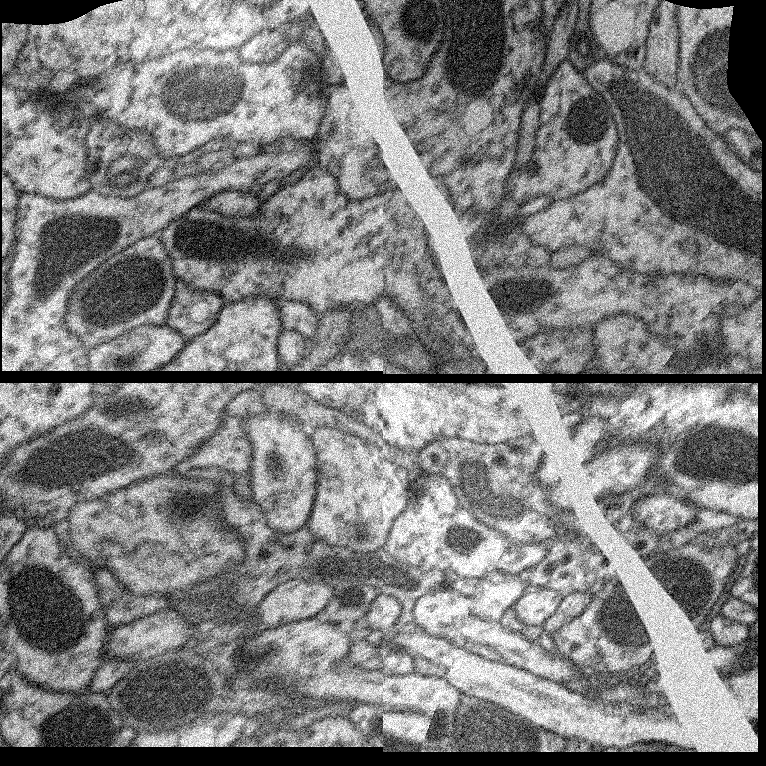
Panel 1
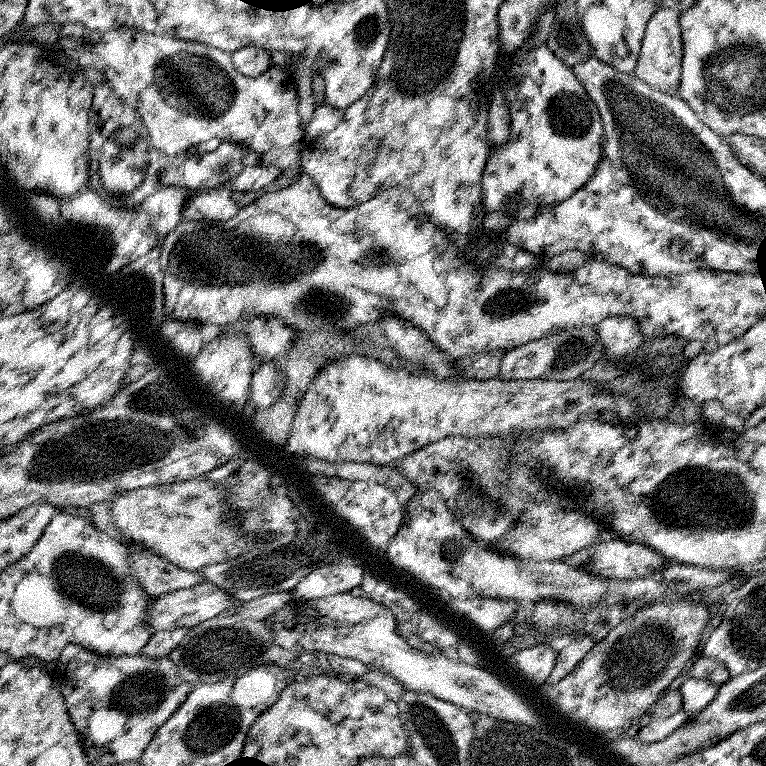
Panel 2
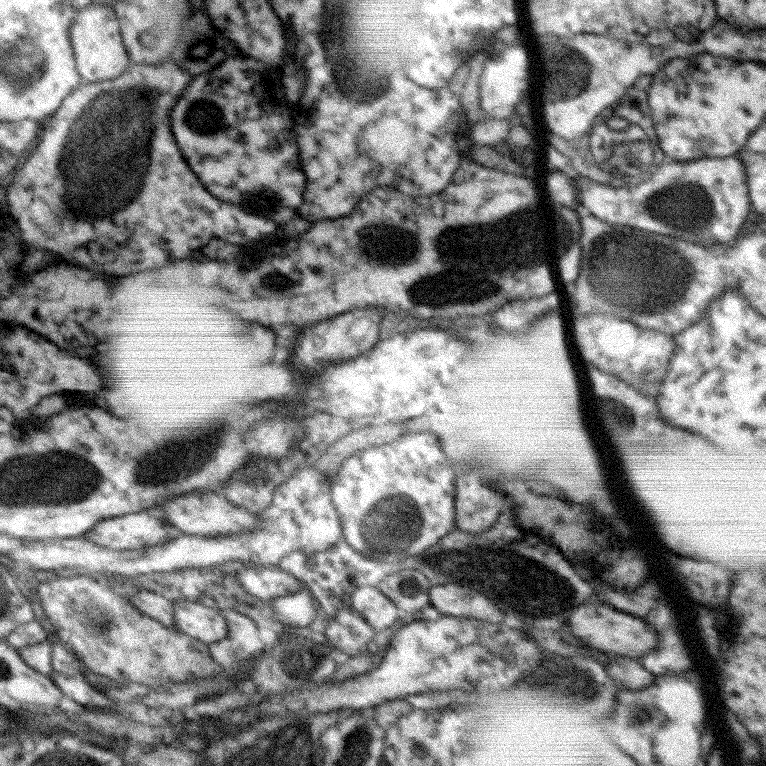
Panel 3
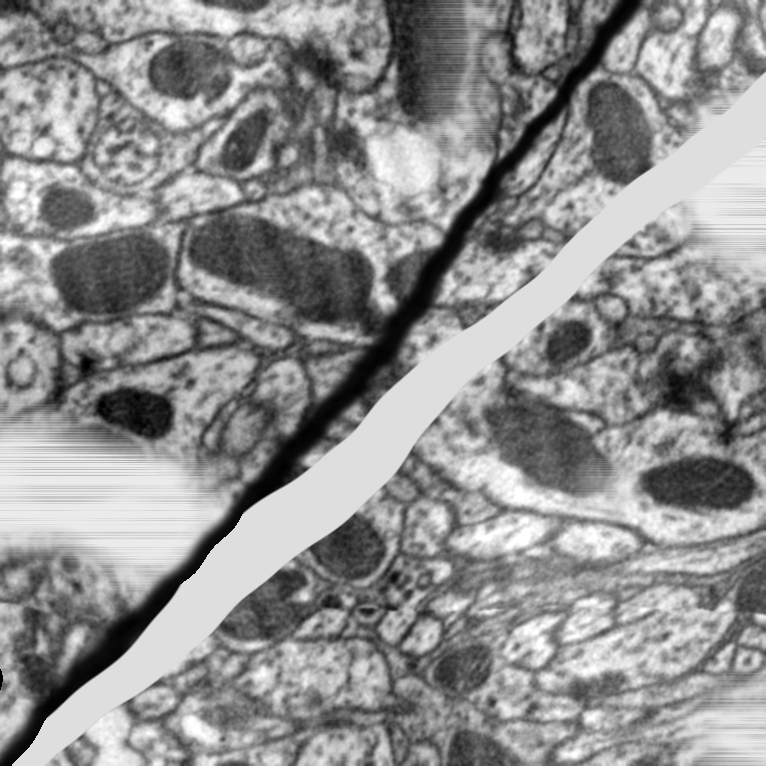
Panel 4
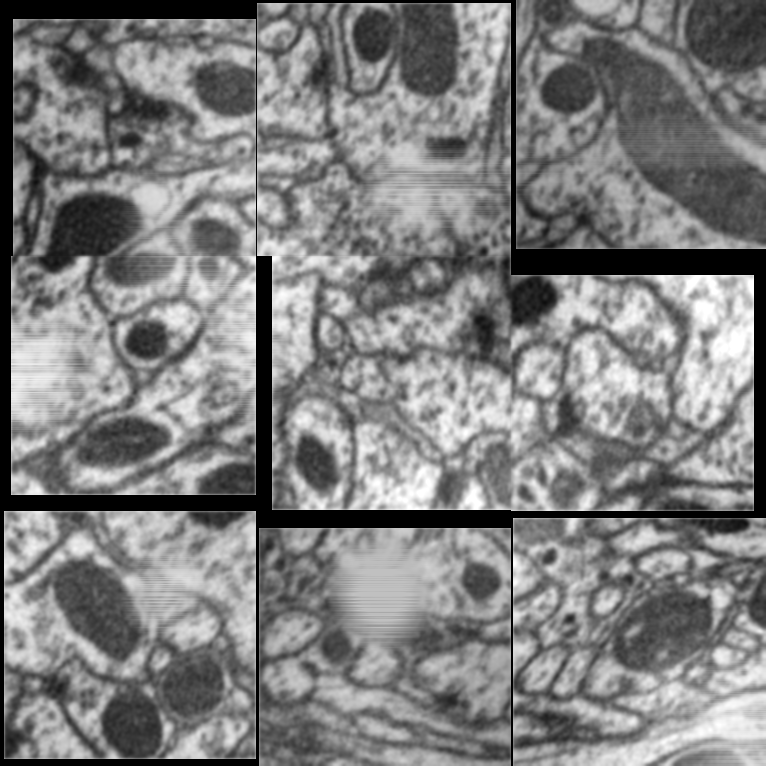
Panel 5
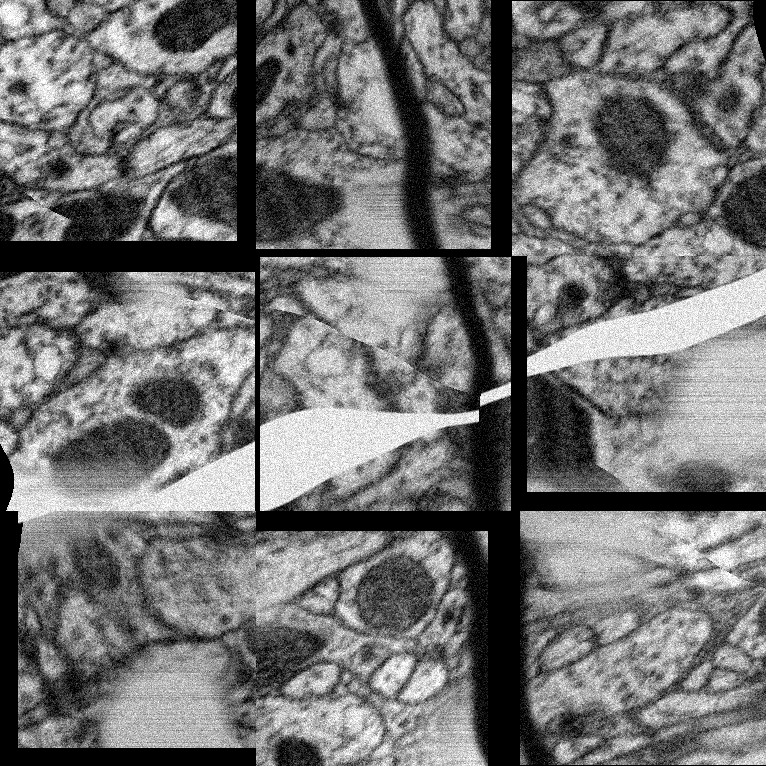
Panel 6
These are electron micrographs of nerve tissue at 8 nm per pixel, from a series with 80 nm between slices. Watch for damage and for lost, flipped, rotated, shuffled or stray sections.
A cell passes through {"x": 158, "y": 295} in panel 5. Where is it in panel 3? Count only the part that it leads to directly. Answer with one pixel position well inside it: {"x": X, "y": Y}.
{"x": 663, "y": 283}

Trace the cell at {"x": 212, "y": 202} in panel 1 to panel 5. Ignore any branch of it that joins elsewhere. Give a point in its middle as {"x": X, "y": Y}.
{"x": 273, "y": 208}

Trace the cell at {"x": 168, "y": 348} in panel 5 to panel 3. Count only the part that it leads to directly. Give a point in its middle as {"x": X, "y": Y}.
{"x": 637, "y": 355}

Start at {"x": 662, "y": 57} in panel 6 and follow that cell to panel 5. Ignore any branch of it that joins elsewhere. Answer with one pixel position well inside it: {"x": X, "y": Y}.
{"x": 658, "y": 16}

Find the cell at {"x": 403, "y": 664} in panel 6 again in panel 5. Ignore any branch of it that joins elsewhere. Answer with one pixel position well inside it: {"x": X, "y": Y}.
{"x": 378, "y": 666}

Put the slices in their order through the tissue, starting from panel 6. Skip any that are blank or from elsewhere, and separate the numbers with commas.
6, 4, 3, 2, 1, 5

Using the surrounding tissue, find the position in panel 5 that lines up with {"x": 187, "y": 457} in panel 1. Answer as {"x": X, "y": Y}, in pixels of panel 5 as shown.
{"x": 232, "y": 440}

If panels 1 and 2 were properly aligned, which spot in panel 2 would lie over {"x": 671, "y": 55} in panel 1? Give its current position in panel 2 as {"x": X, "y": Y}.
{"x": 670, "y": 64}

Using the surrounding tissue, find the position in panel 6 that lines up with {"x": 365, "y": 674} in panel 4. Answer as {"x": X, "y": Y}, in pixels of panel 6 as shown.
{"x": 362, "y": 729}

